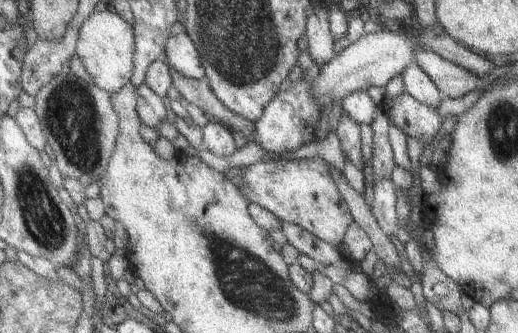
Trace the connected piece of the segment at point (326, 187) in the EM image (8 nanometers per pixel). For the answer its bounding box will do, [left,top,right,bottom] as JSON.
[238,157,352,247]

